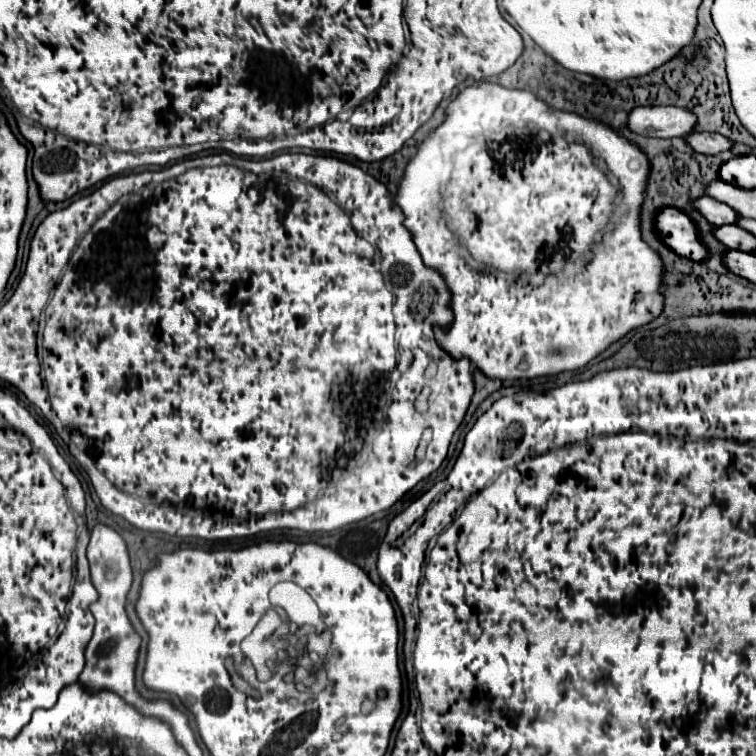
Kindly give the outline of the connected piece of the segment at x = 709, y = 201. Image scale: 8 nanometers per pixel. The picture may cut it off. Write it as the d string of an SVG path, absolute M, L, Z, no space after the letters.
M701 197L693 203L697 207L697 211L701 211L709 223L713 223L715 227L721 225L735 225L739 221L739 213L733 211L729 205L713 199L713 197Z

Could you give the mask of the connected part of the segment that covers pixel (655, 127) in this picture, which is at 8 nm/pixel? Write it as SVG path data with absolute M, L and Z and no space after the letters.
M635 107L629 115L631 131L645 137L687 137L693 133L697 117L683 107Z

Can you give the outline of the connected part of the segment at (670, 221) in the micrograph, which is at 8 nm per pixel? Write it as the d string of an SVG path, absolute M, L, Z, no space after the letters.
M667 207L665 211L659 211L655 227L657 227L659 237L677 255L693 259L693 261L705 261L707 259L707 247L699 239L697 225L683 211L671 209L671 207Z

